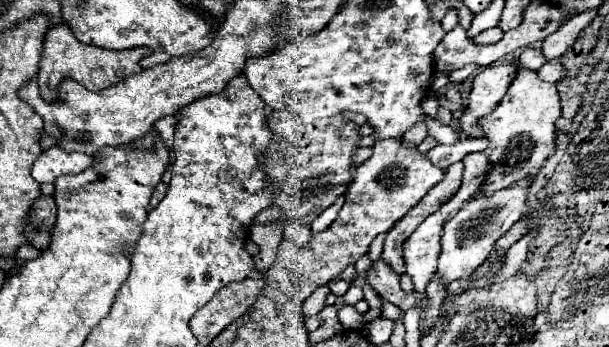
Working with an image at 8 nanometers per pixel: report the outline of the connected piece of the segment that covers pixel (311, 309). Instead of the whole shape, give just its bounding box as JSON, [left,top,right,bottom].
[304,284,330,316]

